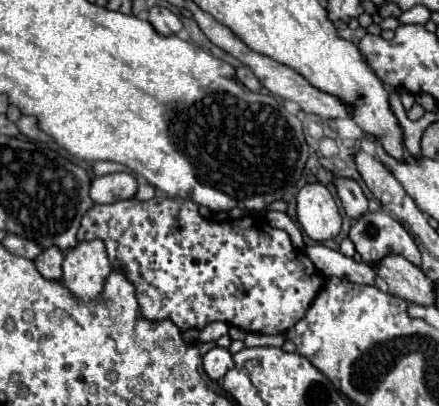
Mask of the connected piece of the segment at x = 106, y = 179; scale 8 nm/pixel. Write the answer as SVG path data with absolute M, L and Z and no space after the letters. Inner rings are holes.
M105 174L93 178L91 182L91 200L95 204L113 204L119 200L133 198L137 192L137 180L131 174Z

